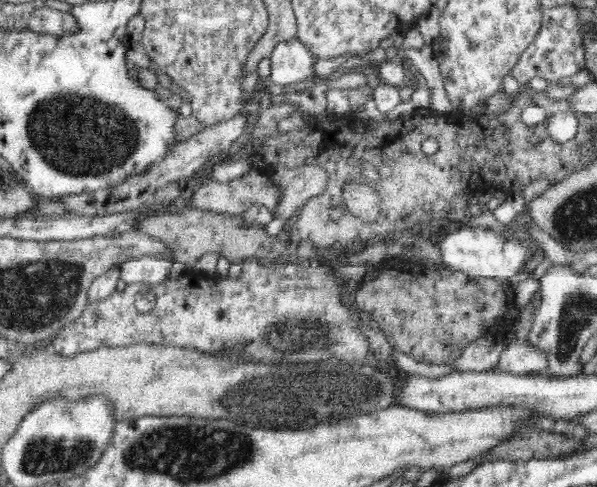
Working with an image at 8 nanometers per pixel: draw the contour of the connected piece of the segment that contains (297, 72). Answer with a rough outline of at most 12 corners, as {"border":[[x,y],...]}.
{"border":[[297,37],[270,56],[271,81],[281,85],[314,76],[319,59]]}

